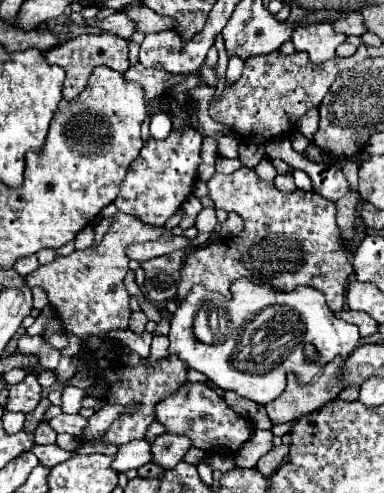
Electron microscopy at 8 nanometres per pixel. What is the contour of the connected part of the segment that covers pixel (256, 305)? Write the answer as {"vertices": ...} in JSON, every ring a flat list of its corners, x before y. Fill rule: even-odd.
{"vertices":[[238,279,230,285,230,297,224,297,216,291,208,291,204,285,194,285,194,289,188,293,188,297,184,297,178,303,176,313,172,315,172,325,168,333,170,341,169,353,182,357,182,361,186,361,192,369,204,373,212,383,216,383,220,389,224,391,234,391,240,397,246,397,254,403,266,405,272,399,276,399,284,387,286,387,286,375,292,371,298,381,302,385,310,383,316,373,330,363,332,359,336,359,340,355,340,359,346,359,356,343,360,343,360,335,358,329,354,329,352,323,346,323,342,319,336,319,334,313,328,309,324,295,314,289,314,287,304,287,300,285,294,291,276,291,272,285,266,283,252,283,248,279],[198,309,208,309,208,325,214,333,214,343,206,345,200,343,194,333,192,333,192,323,194,323,194,315],[310,343,316,347,318,351,318,359,308,359,304,355,304,345]]}

